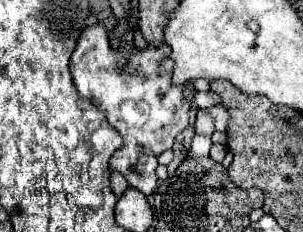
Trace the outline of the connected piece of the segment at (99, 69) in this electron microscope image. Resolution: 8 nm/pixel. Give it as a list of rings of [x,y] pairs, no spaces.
[[[96,23],[84,27],[76,49],[70,57],[72,81],[82,97],[86,97],[112,127],[124,137],[124,145],[112,155],[110,169],[126,177],[130,187],[152,195],[156,189],[158,155],[172,149],[174,137],[188,127],[188,113],[192,103],[184,101],[184,85],[172,85],[170,47],[146,47],[138,51],[134,45],[112,49],[108,45],[108,31]]]

